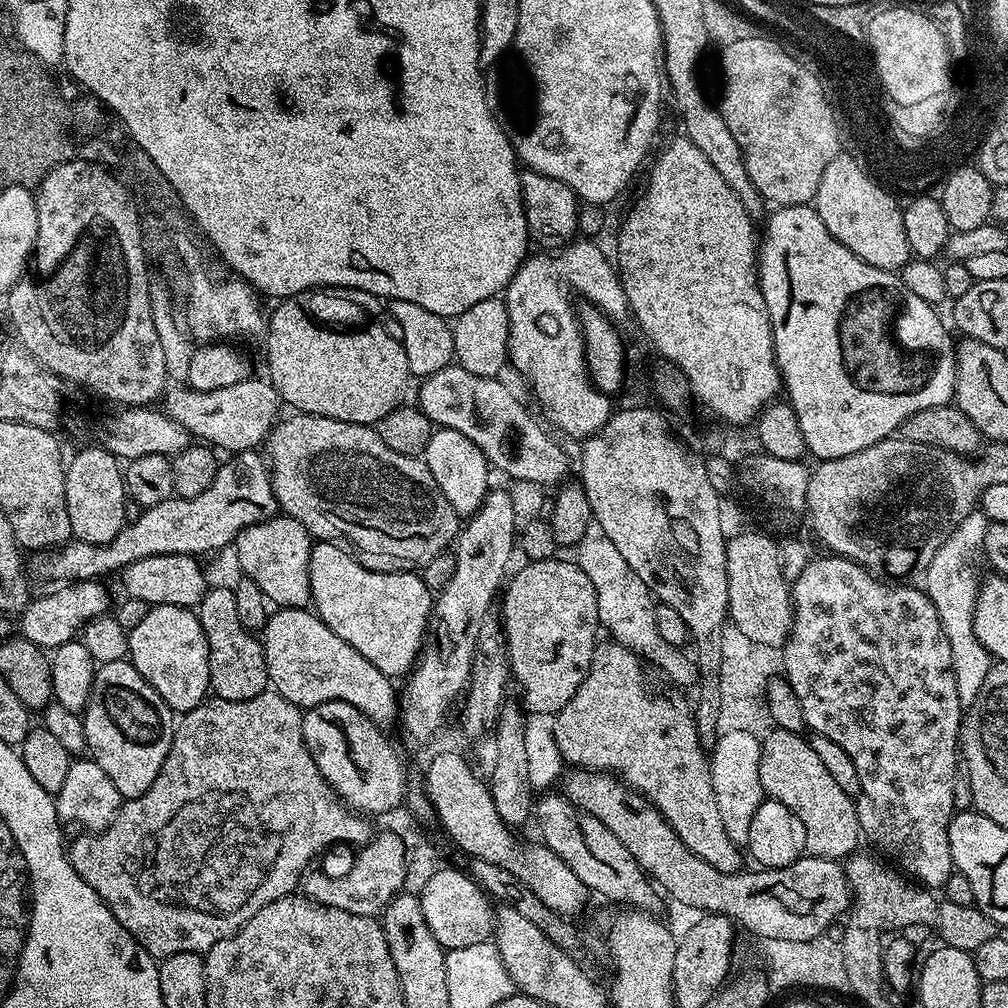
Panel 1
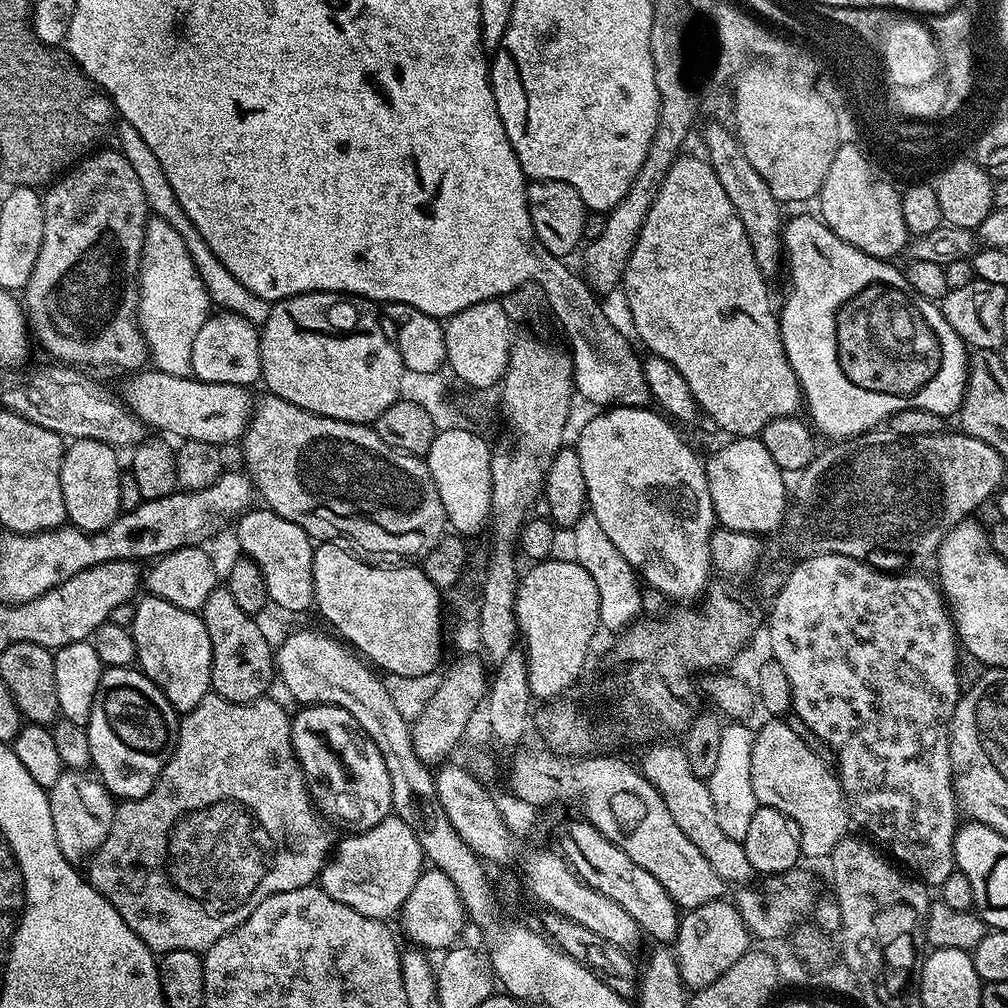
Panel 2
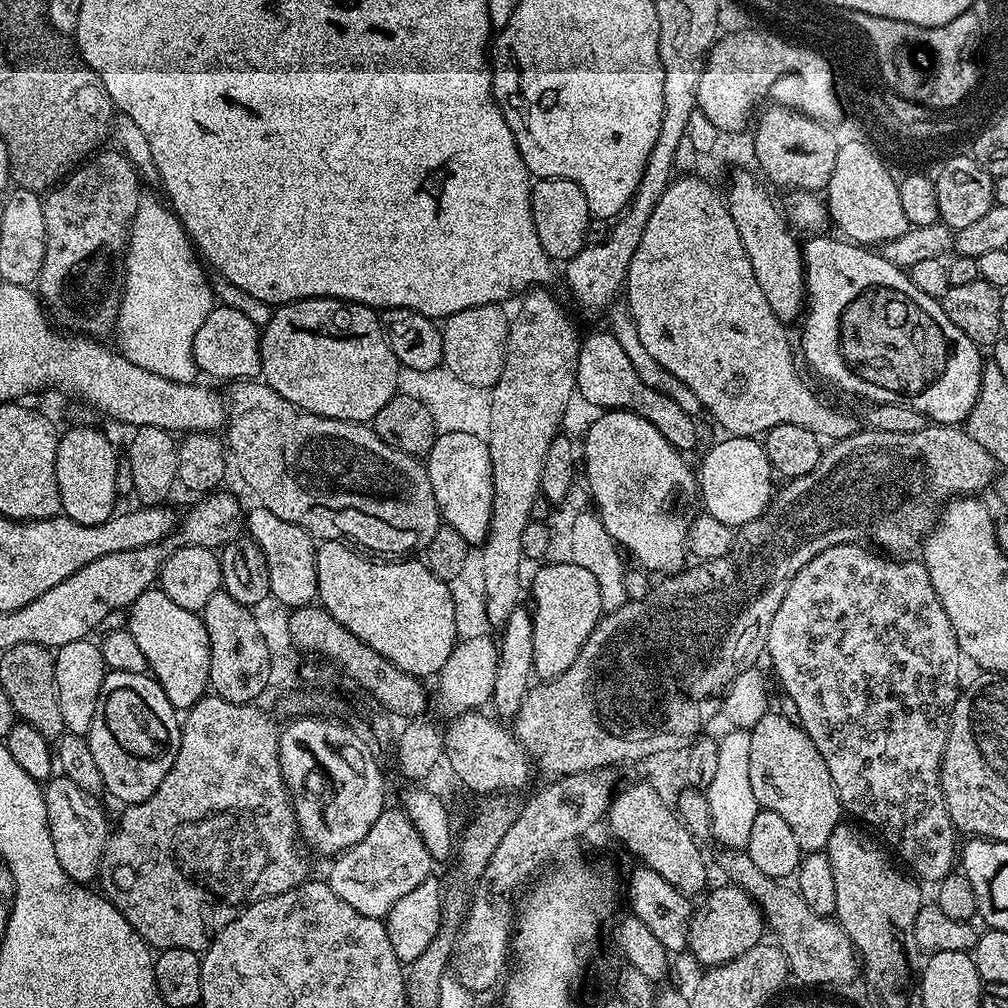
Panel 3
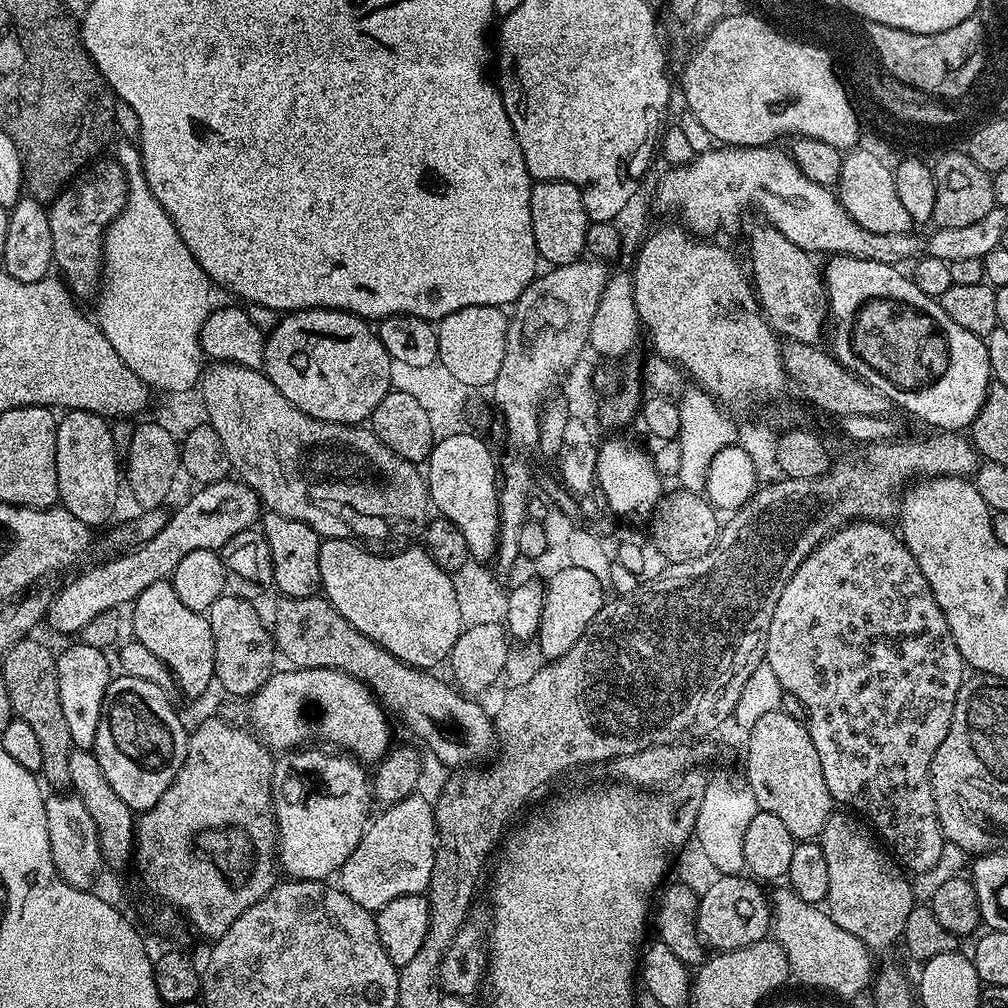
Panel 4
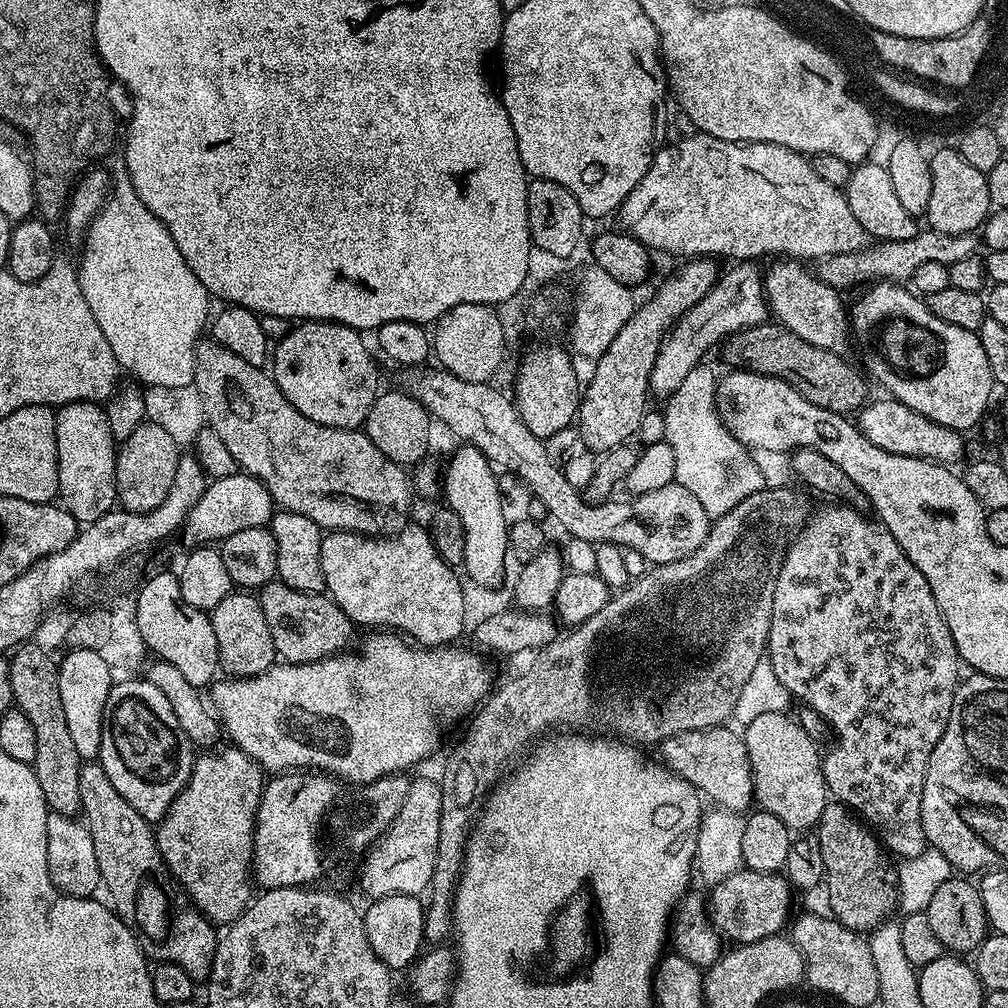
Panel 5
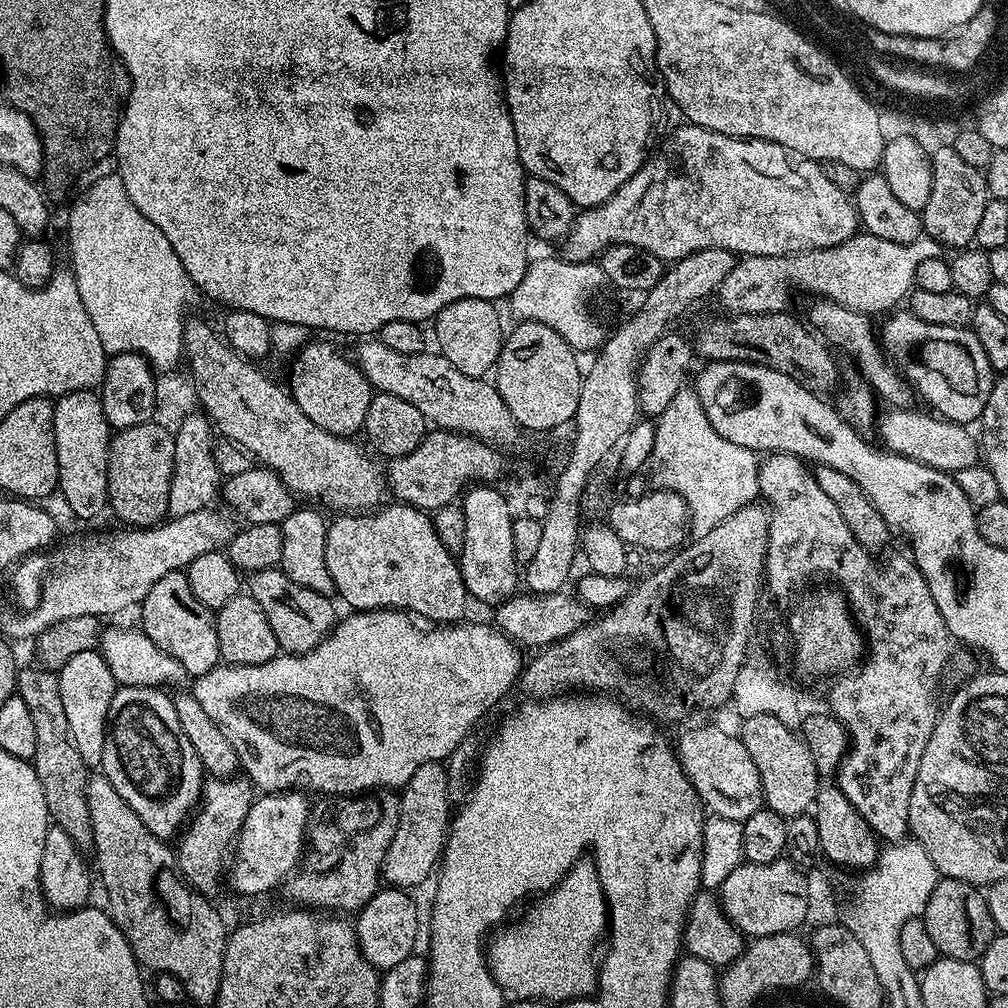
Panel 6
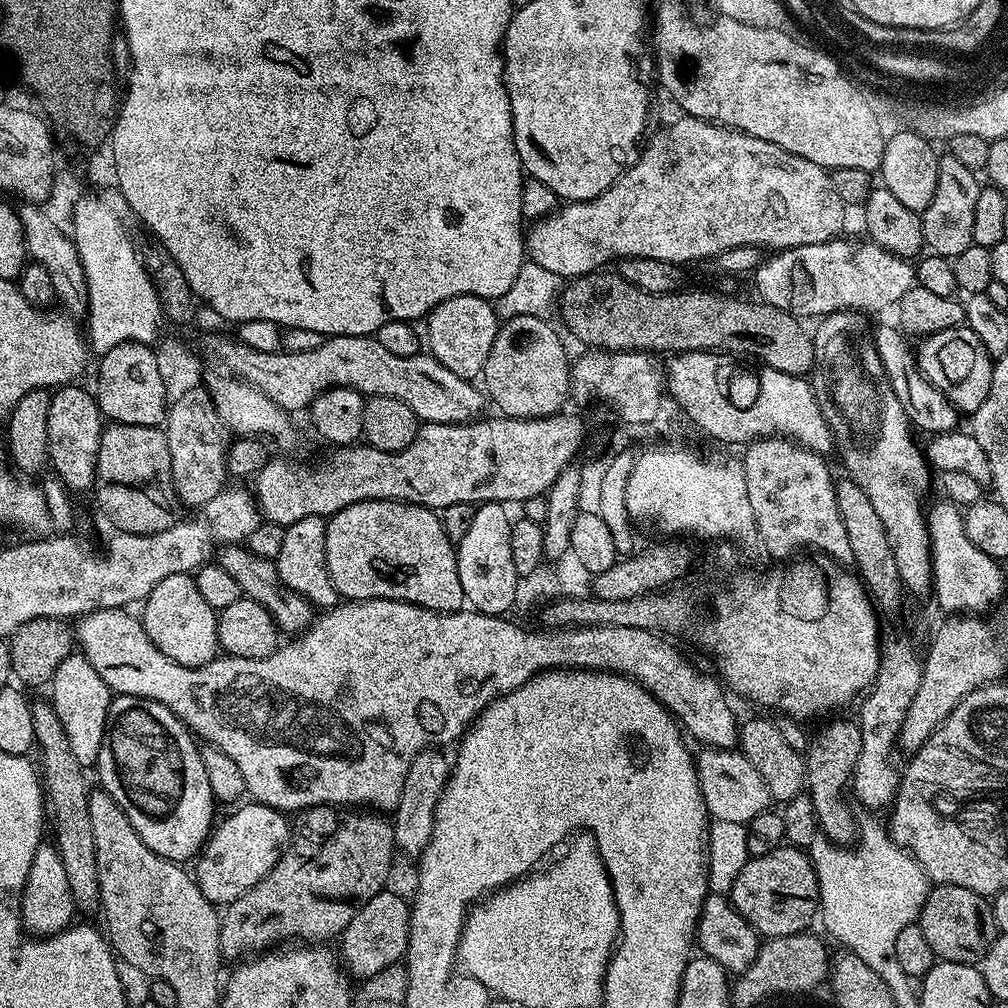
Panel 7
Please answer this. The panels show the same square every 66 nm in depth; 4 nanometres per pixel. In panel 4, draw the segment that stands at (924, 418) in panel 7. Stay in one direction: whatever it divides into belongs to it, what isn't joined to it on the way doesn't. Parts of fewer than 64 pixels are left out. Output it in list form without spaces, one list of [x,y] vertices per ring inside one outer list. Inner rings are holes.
[[[759,222],[752,228],[752,233],[748,236],[748,256],[752,259],[750,264],[750,278],[753,291],[756,293],[757,300],[777,335],[783,336],[788,340],[802,341],[804,344],[813,344],[819,341],[822,330],[826,328],[829,310],[827,304],[827,289],[823,284],[824,280],[820,268],[816,266],[813,253],[802,250],[802,246],[794,246],[786,234],[782,234],[773,224]]]

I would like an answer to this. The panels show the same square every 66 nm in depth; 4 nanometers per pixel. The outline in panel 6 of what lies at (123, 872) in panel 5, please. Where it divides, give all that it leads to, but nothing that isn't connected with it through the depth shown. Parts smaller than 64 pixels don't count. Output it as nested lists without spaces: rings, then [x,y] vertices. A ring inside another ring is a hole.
[[[102,774],[89,775],[86,806],[90,806],[92,823],[91,851],[96,852],[94,868],[98,873],[99,883],[100,880],[104,883],[104,892],[108,895],[106,908],[135,954],[136,963],[145,969],[153,968],[153,973],[156,974],[174,974],[174,978],[182,982],[184,995],[189,1001],[197,1000],[200,1004],[215,1005],[218,986],[222,982],[222,962],[230,935],[229,925],[224,925],[219,910],[208,901],[211,899],[205,893],[197,892],[184,879],[180,865],[176,863],[175,851],[165,841],[150,834],[146,826],[142,826],[142,818],[138,818],[138,814],[130,810],[130,805],[123,800],[122,794],[114,790],[110,778]]]

